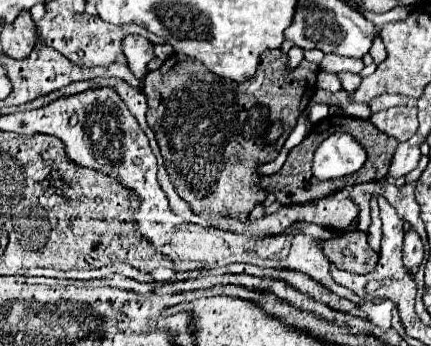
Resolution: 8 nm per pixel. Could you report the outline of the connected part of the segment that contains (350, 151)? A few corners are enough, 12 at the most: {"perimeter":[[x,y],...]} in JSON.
{"perimeter":[[331,134],[313,158],[317,180],[357,172],[365,148],[351,134]]}

